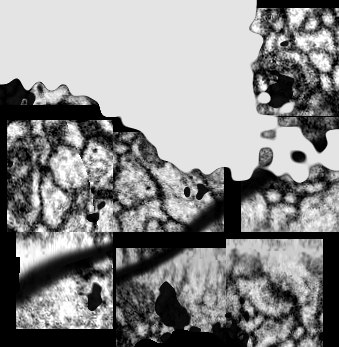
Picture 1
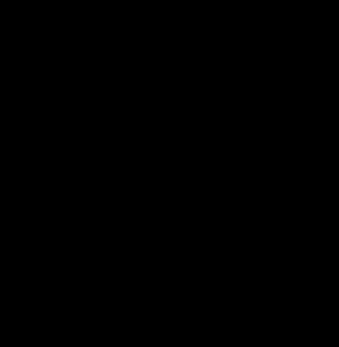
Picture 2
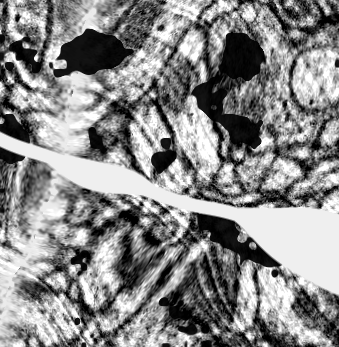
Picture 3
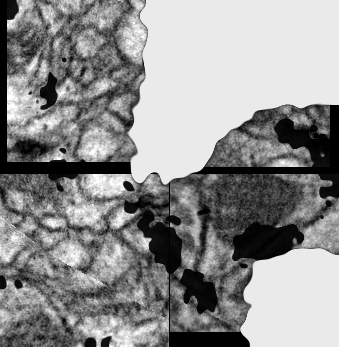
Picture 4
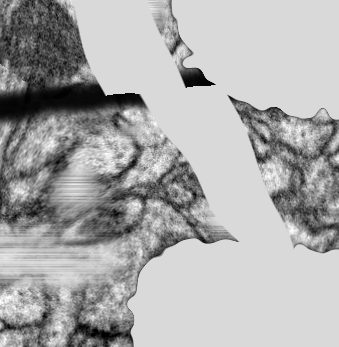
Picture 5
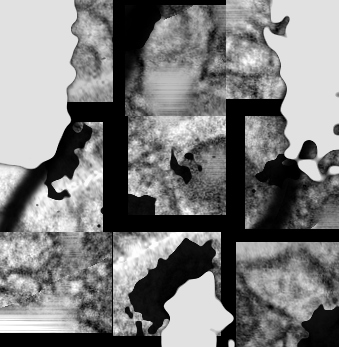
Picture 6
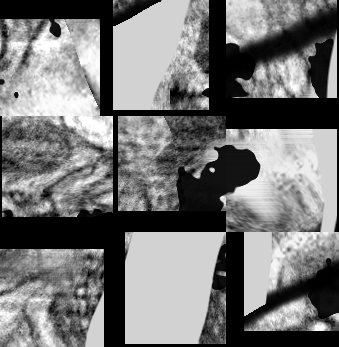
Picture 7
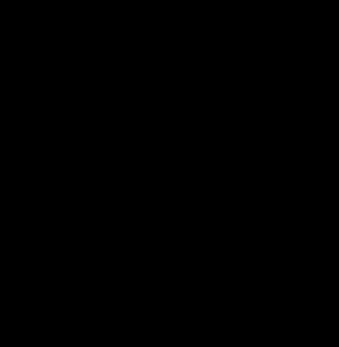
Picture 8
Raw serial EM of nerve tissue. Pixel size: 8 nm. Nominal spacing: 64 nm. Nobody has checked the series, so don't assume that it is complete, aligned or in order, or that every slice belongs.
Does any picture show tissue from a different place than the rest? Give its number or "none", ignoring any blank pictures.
none

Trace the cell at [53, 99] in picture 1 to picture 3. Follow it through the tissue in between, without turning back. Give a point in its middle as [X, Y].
[28, 100]

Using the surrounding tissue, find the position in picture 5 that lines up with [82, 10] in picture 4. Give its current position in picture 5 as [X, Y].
[30, 124]

